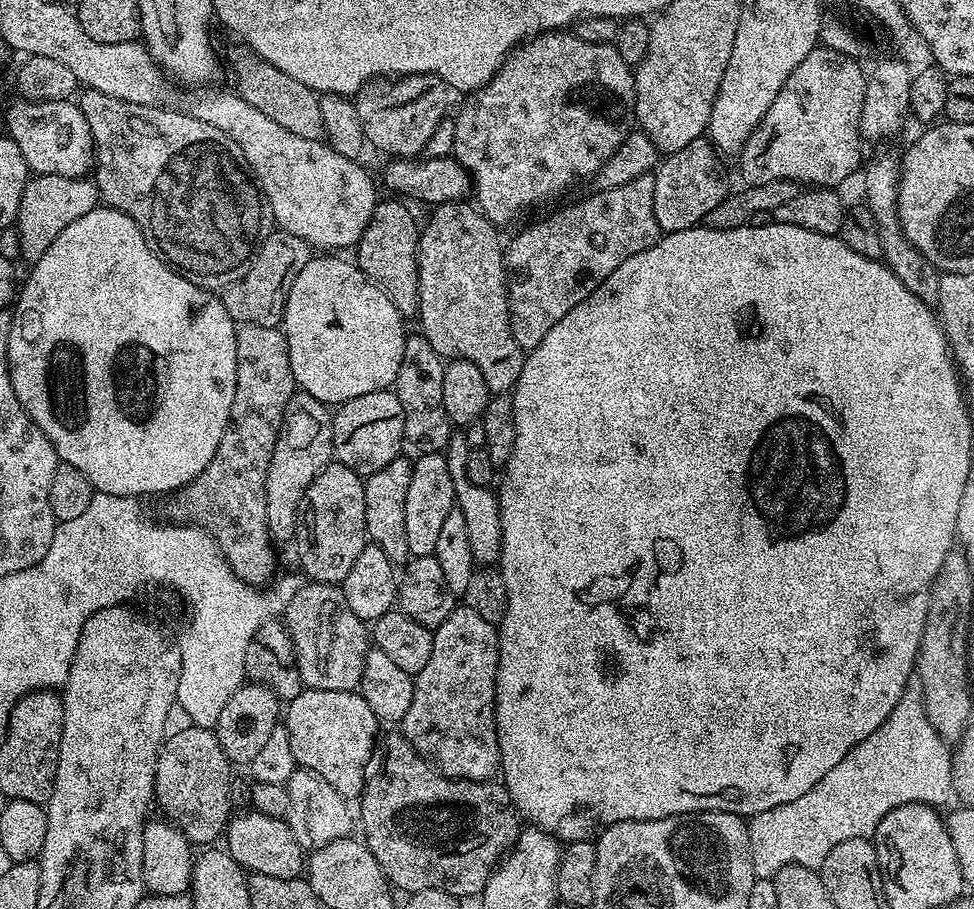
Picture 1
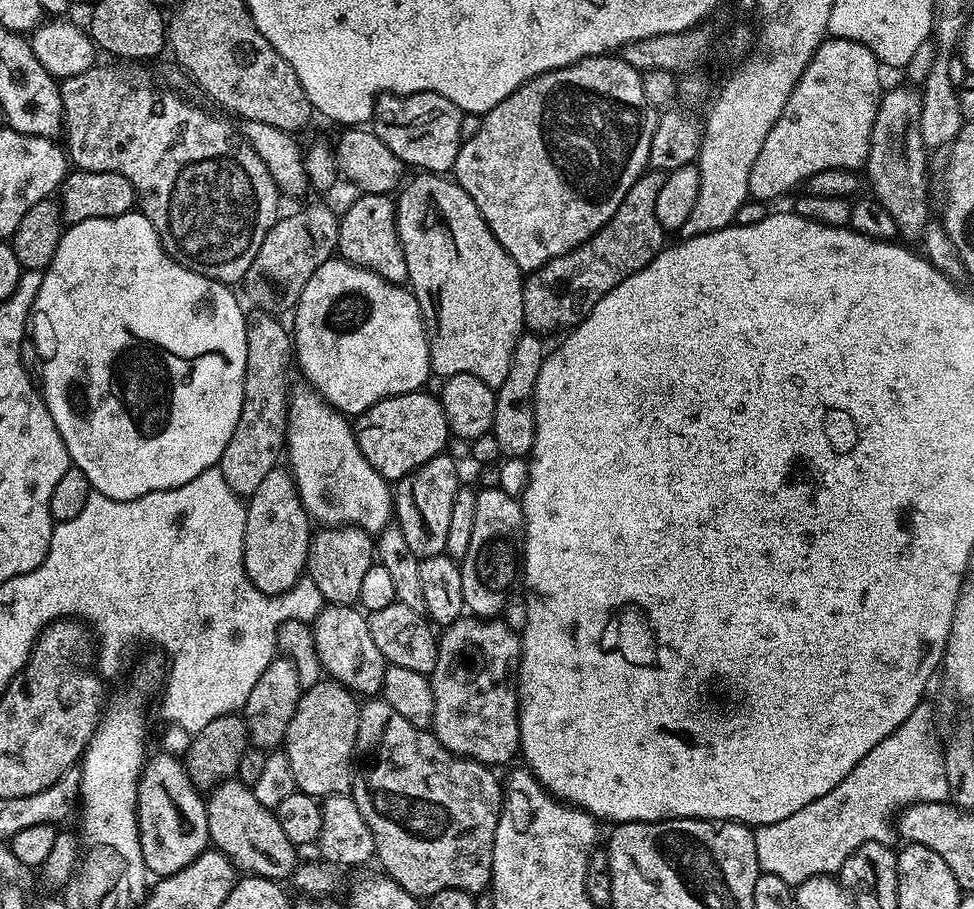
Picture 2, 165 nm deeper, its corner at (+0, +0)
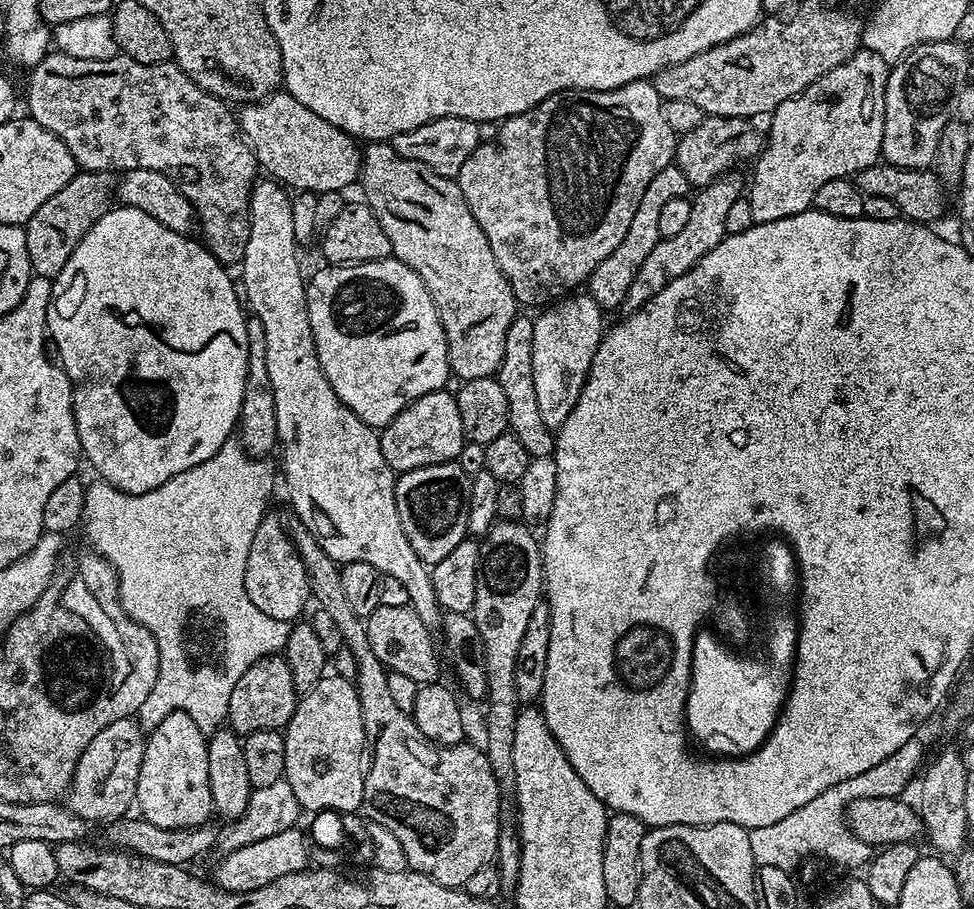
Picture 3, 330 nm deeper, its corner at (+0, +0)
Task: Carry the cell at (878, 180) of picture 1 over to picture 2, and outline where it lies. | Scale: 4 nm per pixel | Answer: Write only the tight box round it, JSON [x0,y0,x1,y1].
[866,87,930,237]

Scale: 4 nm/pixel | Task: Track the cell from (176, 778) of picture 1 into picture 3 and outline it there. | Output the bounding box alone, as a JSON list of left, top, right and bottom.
[226,655,298,738]

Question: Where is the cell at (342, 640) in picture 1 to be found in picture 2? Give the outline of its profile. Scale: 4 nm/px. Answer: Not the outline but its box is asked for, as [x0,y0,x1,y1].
[312,604,389,698]

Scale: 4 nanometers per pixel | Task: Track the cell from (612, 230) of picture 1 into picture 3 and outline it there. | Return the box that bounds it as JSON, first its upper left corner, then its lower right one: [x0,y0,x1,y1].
[587,166,690,310]

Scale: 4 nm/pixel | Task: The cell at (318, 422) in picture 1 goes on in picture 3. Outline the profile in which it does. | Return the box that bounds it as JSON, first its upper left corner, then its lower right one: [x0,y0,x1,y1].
[244,514,310,622]

